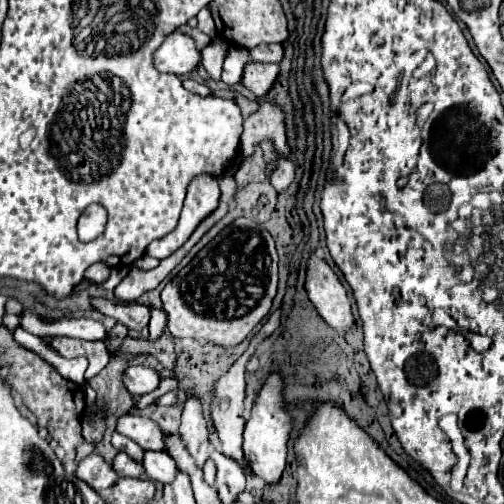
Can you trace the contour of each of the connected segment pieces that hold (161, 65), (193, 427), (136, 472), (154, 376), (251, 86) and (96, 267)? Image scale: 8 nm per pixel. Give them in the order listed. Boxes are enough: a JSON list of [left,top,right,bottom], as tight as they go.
[[154,30,200,76],[178,394,208,468],[112,452,144,478],[122,366,160,396],[242,62,278,96],[84,262,110,284]]

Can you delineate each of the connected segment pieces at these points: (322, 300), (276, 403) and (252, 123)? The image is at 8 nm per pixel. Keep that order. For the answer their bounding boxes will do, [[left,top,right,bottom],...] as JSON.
[[306,254,352,334],[244,374,292,484],[240,104,290,158]]

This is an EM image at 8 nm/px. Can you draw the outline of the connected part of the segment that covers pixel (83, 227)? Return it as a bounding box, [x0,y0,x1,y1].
[77,204,107,241]

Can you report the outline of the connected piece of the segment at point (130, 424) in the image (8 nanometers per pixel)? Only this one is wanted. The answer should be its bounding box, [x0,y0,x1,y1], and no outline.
[116,414,164,450]

